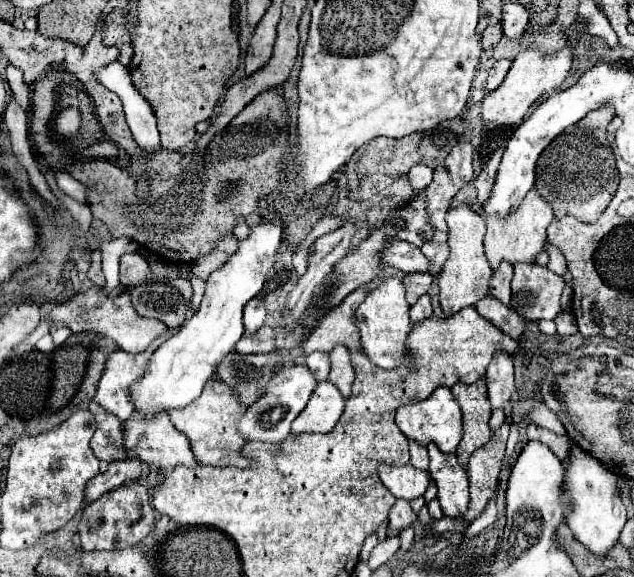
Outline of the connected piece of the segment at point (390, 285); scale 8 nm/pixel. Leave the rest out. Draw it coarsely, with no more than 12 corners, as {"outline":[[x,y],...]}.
{"outline":[[389,276],[357,308],[363,352],[401,366],[411,330],[405,286]]}

